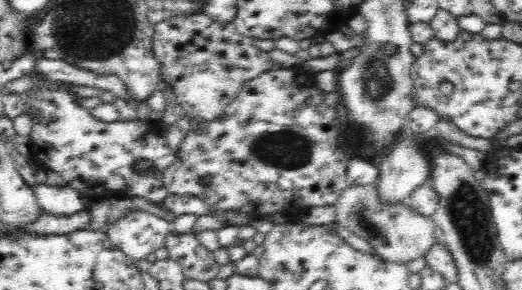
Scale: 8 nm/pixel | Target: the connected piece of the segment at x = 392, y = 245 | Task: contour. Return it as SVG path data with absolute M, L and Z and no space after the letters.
M376 184L349 185L334 204L336 223L346 227L373 246L374 254L383 260L409 263L421 258L436 243L435 225L430 216L418 213L407 202L381 203Z

